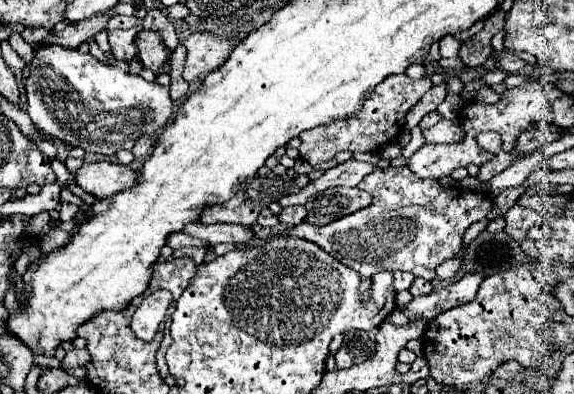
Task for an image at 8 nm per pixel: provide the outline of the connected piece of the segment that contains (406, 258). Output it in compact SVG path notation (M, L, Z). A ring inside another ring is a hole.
M406 167L376 169L358 183L360 189L372 195L370 207L322 227L306 221L280 235L316 243L344 265L358 271L362 279L370 279L376 271L410 271L416 277L434 281L436 267L458 253L464 231L486 217L492 209L492 199L478 191L446 189L432 179L414 179L416 187L408 187L408 175L410 171Z

